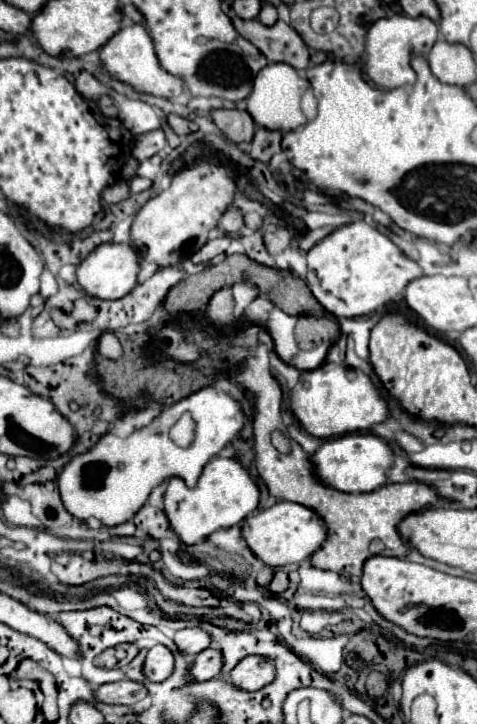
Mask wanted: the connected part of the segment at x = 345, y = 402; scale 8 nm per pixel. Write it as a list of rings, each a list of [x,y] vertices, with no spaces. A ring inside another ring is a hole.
[[[324,363],[312,371],[302,371],[298,383],[290,391],[290,411],[300,425],[318,439],[340,437],[354,431],[368,431],[372,425],[388,417],[388,407],[372,385],[370,377],[360,369]]]

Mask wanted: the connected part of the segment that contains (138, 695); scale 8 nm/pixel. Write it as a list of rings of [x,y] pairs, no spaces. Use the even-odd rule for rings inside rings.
[[[130,679],[118,681],[118,683],[106,683],[100,685],[94,691],[94,697],[102,703],[114,703],[114,705],[136,705],[138,701],[142,701],[148,695],[148,691]]]

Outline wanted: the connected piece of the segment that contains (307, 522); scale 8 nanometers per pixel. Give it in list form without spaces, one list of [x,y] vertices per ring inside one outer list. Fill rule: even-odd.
[[[278,501],[274,507],[246,517],[242,523],[242,537],[252,549],[252,553],[266,565],[282,567],[290,563],[300,563],[302,559],[310,557],[316,549],[320,549],[326,539],[326,529],[316,511],[298,503]]]

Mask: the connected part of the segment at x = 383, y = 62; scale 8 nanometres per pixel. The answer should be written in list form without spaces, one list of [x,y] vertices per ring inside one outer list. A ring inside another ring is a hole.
[[[394,13],[390,17],[382,17],[370,25],[366,31],[366,55],[364,55],[364,67],[368,77],[382,89],[396,89],[404,85],[412,85],[414,69],[410,61],[416,55],[428,55],[432,45],[438,39],[438,25],[426,17],[408,17],[406,13]]]

